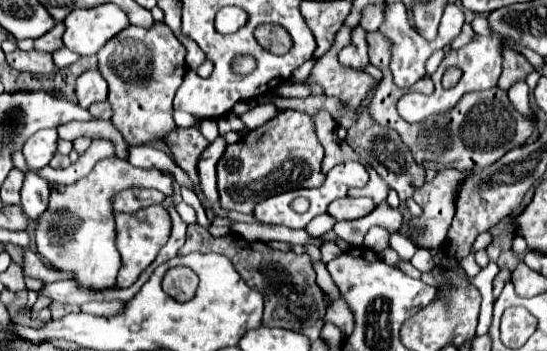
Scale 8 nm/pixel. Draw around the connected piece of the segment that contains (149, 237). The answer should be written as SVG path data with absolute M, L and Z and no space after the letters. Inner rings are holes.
M152 205L152 207L140 209L138 213L132 213L132 215L130 213L114 213L114 217L116 217L116 229L118 229L116 245L122 255L122 267L116 277L116 285L130 287L136 283L140 273L156 259L158 251L166 245L172 223L170 223L168 211L162 205Z

